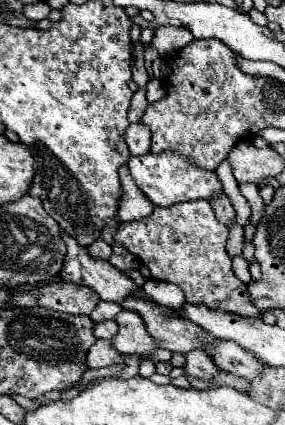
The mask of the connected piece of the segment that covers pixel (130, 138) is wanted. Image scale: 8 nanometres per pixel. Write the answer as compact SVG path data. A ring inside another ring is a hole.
M141 122L130 124L124 138L133 156L139 156L139 154L145 154L145 152L150 151L151 132L149 127Z

